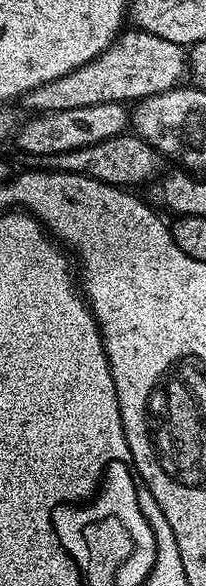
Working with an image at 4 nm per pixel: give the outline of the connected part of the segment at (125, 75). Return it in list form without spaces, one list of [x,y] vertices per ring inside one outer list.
[[[125,29],[99,57],[71,69],[71,73],[63,73],[63,77],[55,77],[55,81],[31,89],[21,96],[19,103],[29,113],[83,109],[86,105],[104,103],[129,105],[138,99],[170,91],[184,80],[181,78],[186,78],[188,69],[187,51],[182,44],[163,41],[163,37],[155,37],[155,33]]]

